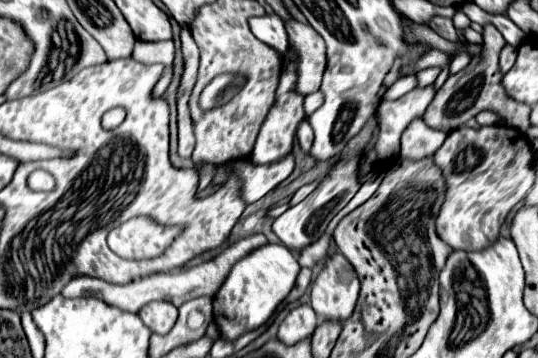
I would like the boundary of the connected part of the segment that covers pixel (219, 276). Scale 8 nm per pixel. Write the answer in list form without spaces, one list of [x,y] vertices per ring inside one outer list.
[[[255,234],[255,236],[247,236],[231,246],[227,246],[219,256],[215,256],[209,262],[203,262],[195,268],[189,270],[181,270],[181,272],[171,272],[171,274],[153,274],[141,280],[135,280],[131,284],[109,284],[109,282],[101,282],[97,278],[73,278],[73,282],[69,282],[69,286],[65,286],[63,296],[65,298],[81,298],[81,296],[93,296],[93,298],[101,298],[103,302],[117,306],[121,310],[127,312],[139,312],[145,304],[155,302],[155,300],[165,300],[171,302],[173,306],[181,306],[191,298],[199,298],[199,296],[215,296],[217,290],[221,288],[221,284],[225,282],[225,278],[229,276],[231,268],[235,266],[235,262],[239,262],[241,258],[245,258],[249,252],[261,248],[267,244],[267,238],[263,234]]]

